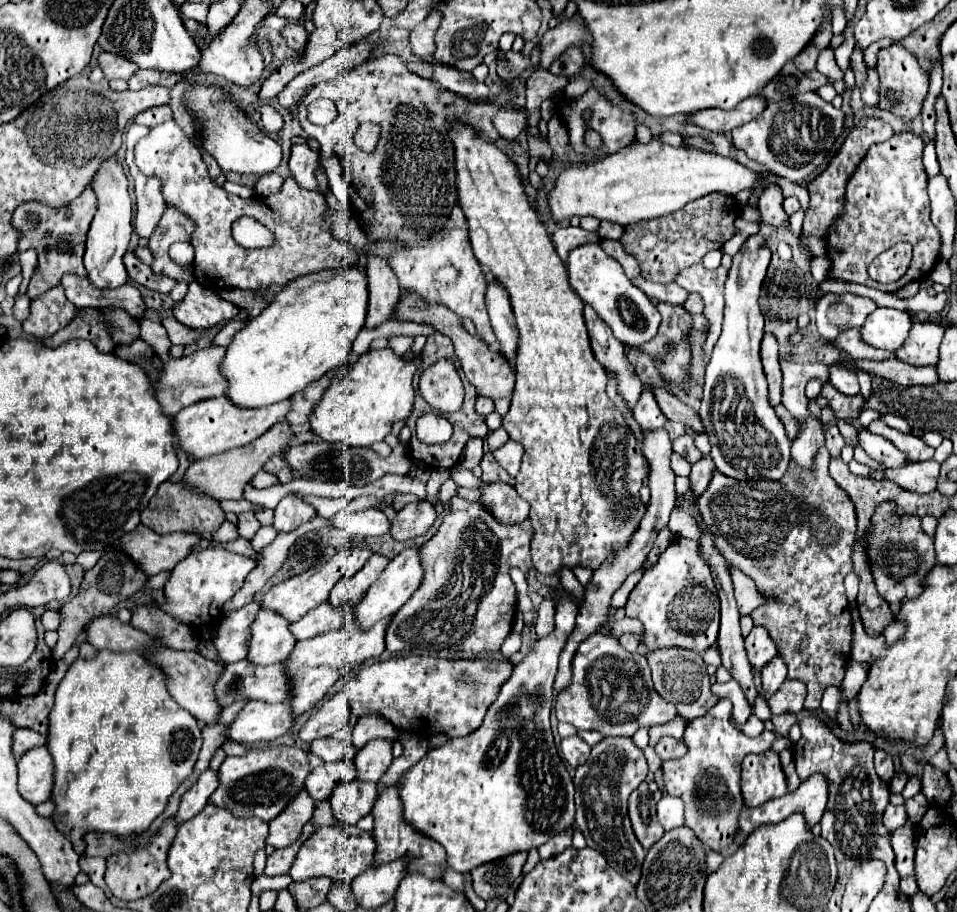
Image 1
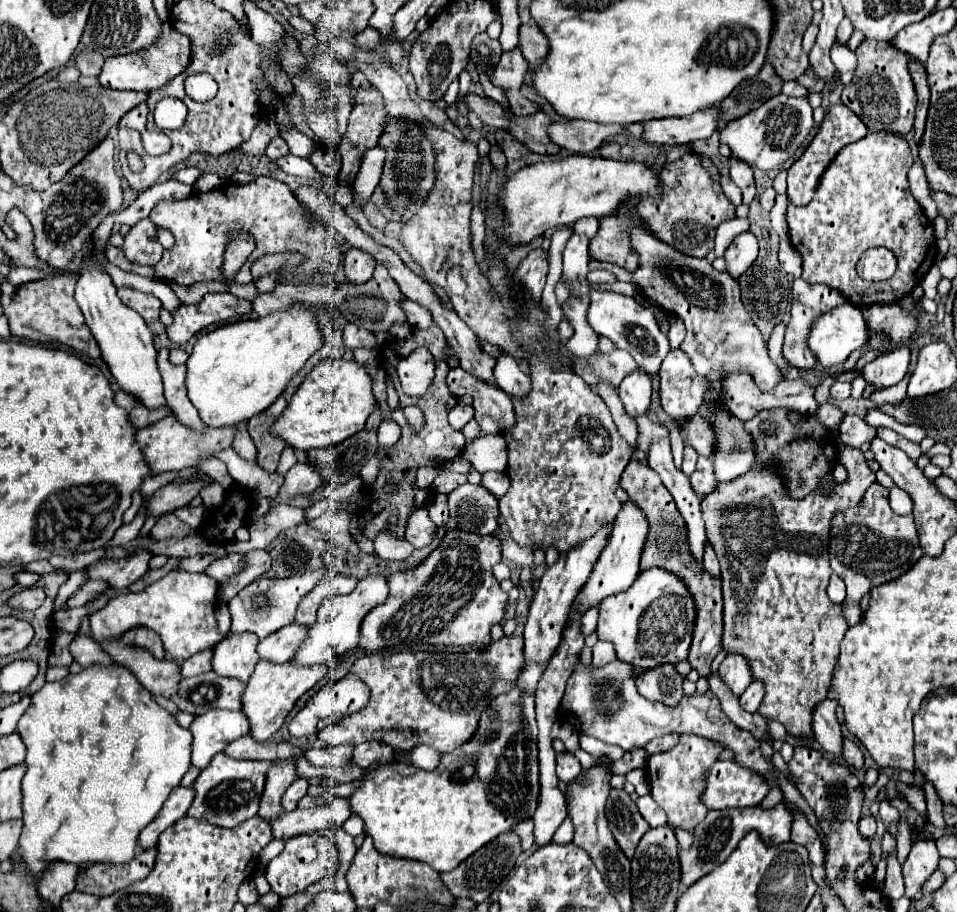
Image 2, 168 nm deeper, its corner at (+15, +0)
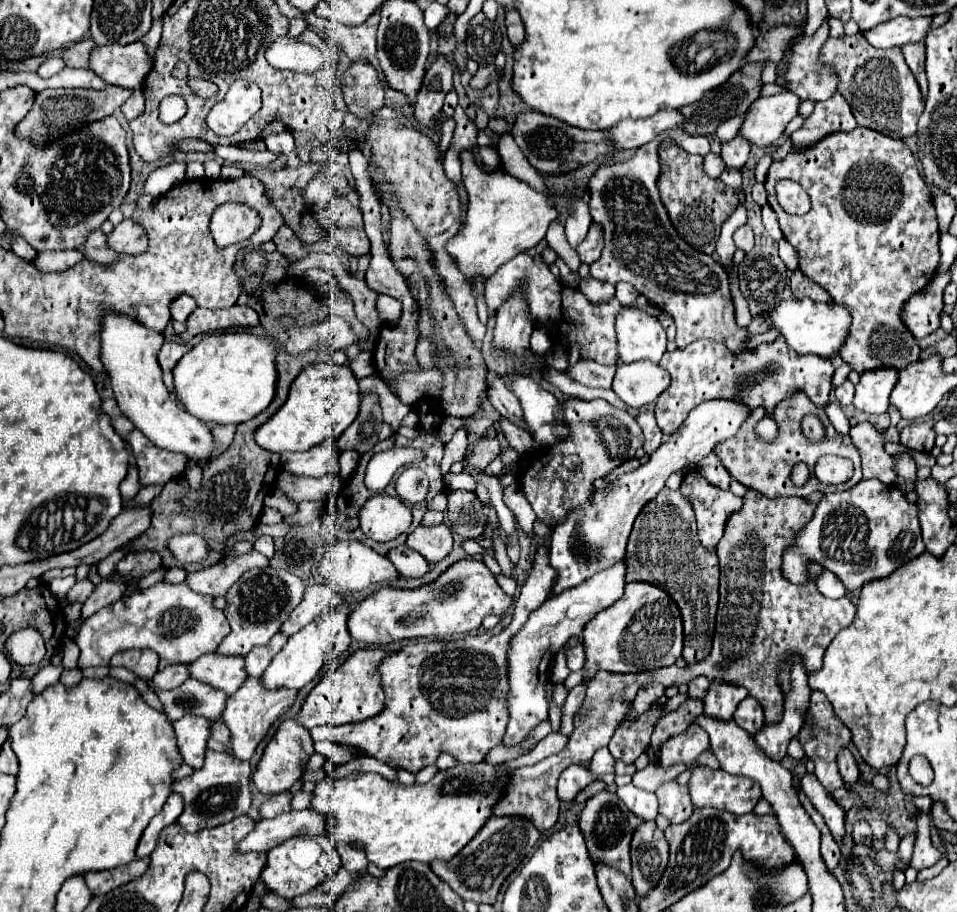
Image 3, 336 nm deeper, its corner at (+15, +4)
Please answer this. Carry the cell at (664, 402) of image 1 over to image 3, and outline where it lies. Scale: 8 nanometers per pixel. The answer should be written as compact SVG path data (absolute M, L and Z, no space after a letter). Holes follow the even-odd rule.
M801 390L793 392L791 396L787 396L785 400L781 400L775 410L773 410L773 416L775 420L779 422L779 436L775 442L761 442L757 436L755 436L755 424L759 418L763 418L765 410L763 408L757 408L747 420L745 420L745 426L741 426L741 430L733 436L733 438L727 438L723 442L719 442L715 446L715 454L719 458L719 462L727 468L727 472L739 480L743 486L747 488L753 488L761 494L765 494L767 498L781 498L781 496L809 496L811 492L815 490L823 490L825 494L829 492L837 492L837 490L847 490L851 486L855 486L859 480L861 480L861 460L859 460L859 454L857 450L853 448L849 436L841 436L829 422L825 410L817 404L813 404ZM807 414L813 414L817 416L823 426L825 426L825 438L821 442L811 442L805 434L803 434L803 428L801 428L801 420L807 416ZM825 454L837 454L837 456L845 456L849 460L853 460L855 464L855 472L853 472L853 478L847 480L845 484L823 484L817 480L815 476L815 464L821 456ZM797 462L805 462L811 470L811 476L809 476L809 482L805 486L793 486L789 476L791 476L791 468L797 464Z

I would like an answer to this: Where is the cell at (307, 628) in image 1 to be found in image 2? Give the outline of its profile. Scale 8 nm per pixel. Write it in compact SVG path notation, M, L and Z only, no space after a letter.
M295 622L277 630L275 634L259 642L257 646L259 660L273 662L273 664L287 662L299 648L299 644L305 640L305 636L307 636L307 626L299 626Z

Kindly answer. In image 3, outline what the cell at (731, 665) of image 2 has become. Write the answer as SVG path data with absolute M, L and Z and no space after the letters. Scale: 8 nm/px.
M713 680L709 684L709 692L705 696L705 712L713 714L715 718L731 718L737 704L747 696L743 686L735 686L731 682Z

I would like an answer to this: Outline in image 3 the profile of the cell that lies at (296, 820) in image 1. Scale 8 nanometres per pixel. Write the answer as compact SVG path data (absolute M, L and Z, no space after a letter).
M285 720L279 726L273 740L267 744L261 762L257 764L257 768L253 772L253 784L257 786L257 790L261 794L267 794L267 796L289 790L301 778L311 754L313 754L313 738L311 738L311 734L303 726L299 726L295 720Z

